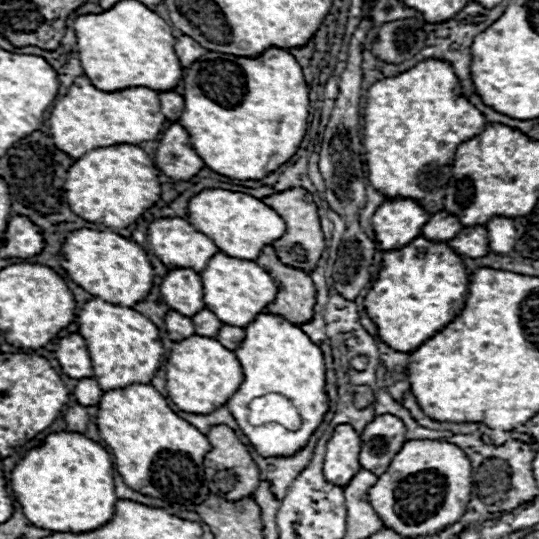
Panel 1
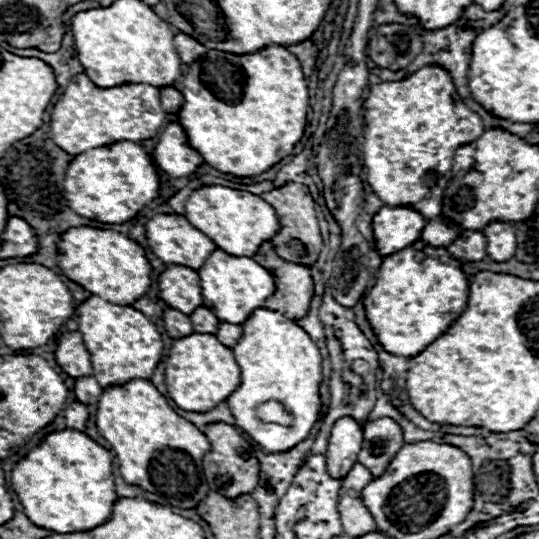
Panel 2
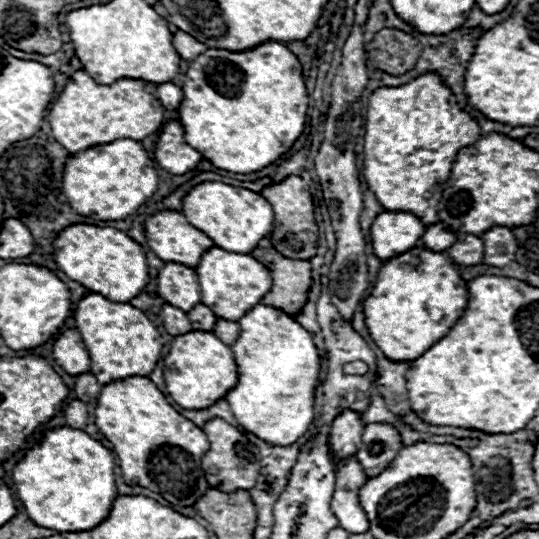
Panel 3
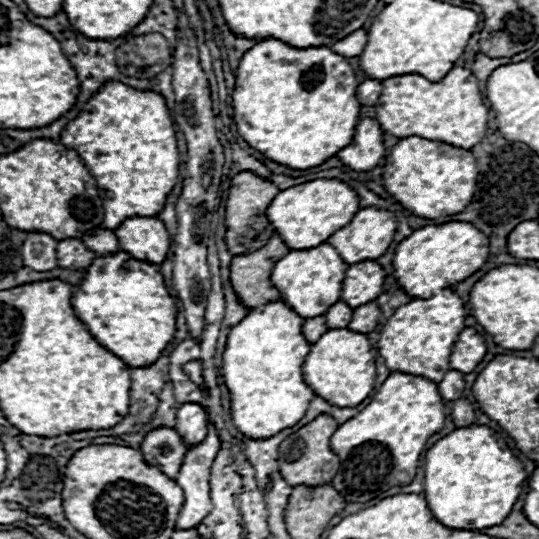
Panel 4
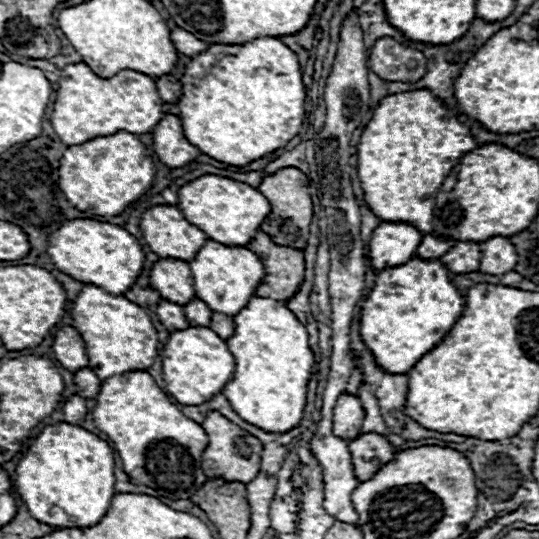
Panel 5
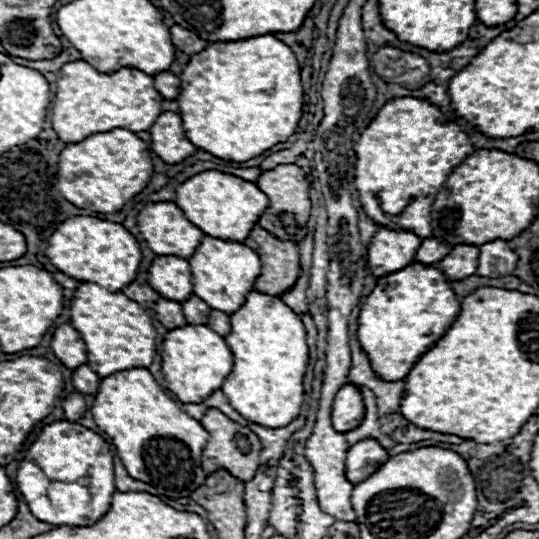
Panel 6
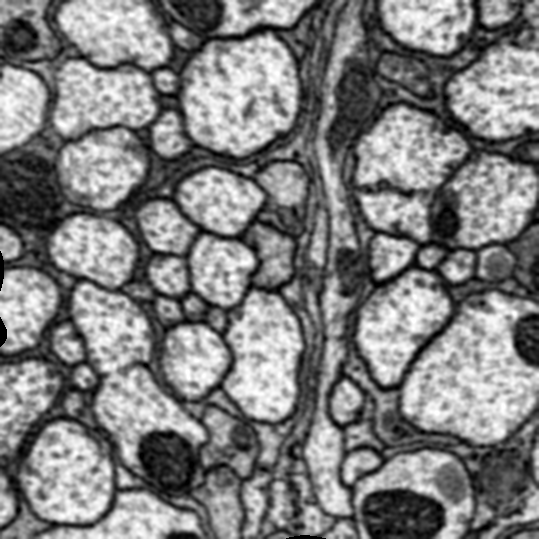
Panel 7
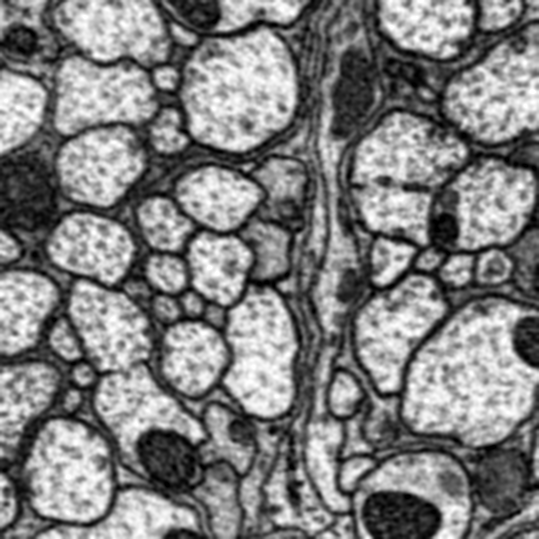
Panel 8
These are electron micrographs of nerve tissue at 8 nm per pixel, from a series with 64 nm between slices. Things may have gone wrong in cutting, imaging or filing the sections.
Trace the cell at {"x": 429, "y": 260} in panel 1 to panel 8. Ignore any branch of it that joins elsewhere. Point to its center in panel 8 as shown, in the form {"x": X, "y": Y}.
{"x": 389, "y": 329}

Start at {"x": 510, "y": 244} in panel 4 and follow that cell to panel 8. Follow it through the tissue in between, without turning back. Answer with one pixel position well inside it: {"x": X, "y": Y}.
{"x": 0, "y": 247}

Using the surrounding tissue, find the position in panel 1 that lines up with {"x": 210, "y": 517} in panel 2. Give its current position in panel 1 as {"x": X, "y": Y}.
{"x": 210, "y": 517}

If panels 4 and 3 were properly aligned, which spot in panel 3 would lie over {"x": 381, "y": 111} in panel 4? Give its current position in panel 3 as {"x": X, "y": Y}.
{"x": 157, "y": 111}

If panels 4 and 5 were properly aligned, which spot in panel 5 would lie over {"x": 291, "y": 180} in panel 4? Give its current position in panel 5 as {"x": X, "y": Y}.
{"x": 247, "y": 180}

